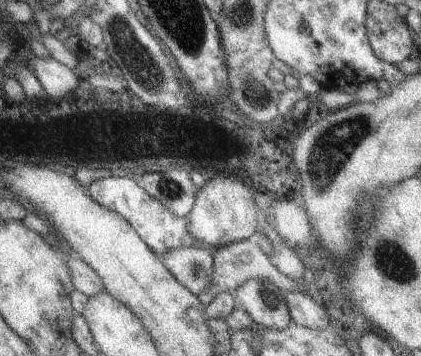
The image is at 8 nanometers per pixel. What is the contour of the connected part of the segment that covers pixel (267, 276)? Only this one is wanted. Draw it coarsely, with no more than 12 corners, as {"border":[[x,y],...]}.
{"border":[[253,239],[211,251],[209,286],[196,295],[205,306],[220,292],[253,279],[281,292],[309,296],[305,285],[270,265]]}

